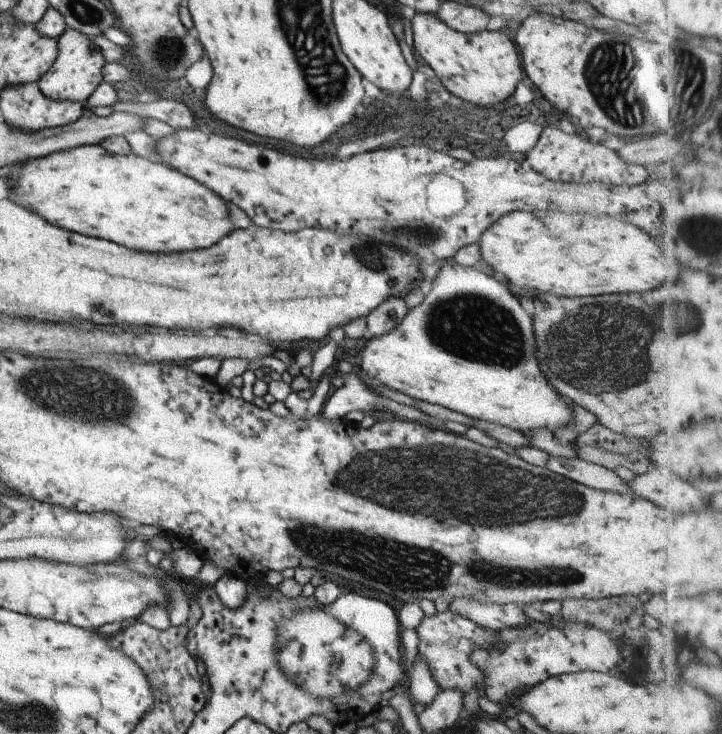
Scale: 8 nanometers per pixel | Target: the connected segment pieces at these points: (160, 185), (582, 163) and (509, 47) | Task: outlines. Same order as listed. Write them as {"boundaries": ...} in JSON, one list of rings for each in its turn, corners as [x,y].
{"boundaries":[[[[101,145],[55,151],[5,176],[9,196],[23,200],[53,226],[97,236],[139,252],[205,248],[235,230],[223,200],[178,170],[148,158],[110,153]]],[[[549,120],[544,124],[545,128],[539,133],[533,148],[524,156],[529,166],[536,173],[546,176],[552,181],[594,183],[600,182],[610,185],[635,186],[644,183],[650,178],[648,168],[640,164],[625,162],[615,151],[605,147],[603,142],[593,143],[573,129],[571,133],[562,132],[557,129],[555,122]]],[[[415,13],[409,21],[408,30],[425,66],[433,70],[434,76],[452,95],[467,102],[503,102],[503,98],[513,94],[515,84],[523,76],[517,48],[501,32],[483,29],[481,32],[463,34],[429,13]]]]}

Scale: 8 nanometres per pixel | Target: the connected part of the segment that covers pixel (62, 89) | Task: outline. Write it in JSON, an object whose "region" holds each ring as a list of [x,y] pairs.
{"region":[[[67,27],[57,37],[58,53],[56,59],[51,63],[49,70],[46,70],[36,82],[43,96],[56,101],[73,101],[85,104],[93,90],[103,81],[101,68],[106,60],[99,53],[99,46],[95,42],[91,44],[88,36],[81,31]]]}

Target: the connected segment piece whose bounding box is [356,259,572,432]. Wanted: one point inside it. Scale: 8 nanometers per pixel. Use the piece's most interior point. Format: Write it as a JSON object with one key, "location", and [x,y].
{"location":[458,348]}

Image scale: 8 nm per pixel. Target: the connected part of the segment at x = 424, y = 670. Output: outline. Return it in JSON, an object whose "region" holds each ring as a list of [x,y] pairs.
{"region":[[[417,655],[407,672],[406,687],[408,694],[411,695],[411,698],[416,703],[416,707],[420,710],[431,702],[431,699],[438,691],[429,667],[423,661],[420,661]]]}

